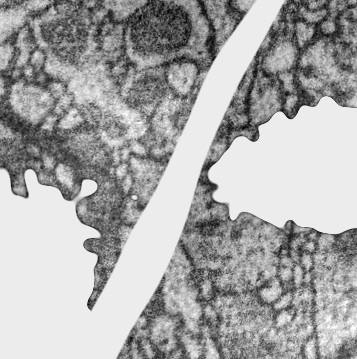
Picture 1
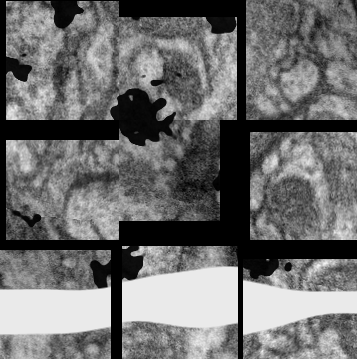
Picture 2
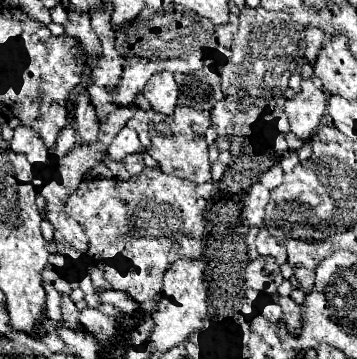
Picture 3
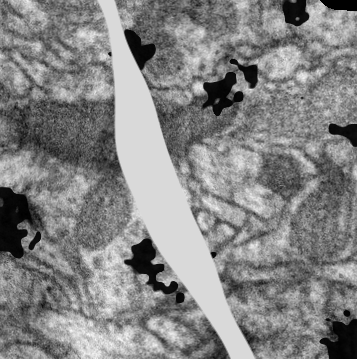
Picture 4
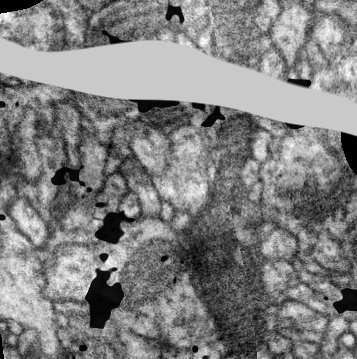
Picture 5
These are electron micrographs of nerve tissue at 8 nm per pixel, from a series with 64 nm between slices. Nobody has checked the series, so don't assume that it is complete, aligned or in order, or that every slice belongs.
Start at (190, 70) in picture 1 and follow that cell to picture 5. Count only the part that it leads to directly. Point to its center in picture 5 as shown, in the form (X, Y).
(152, 150)

